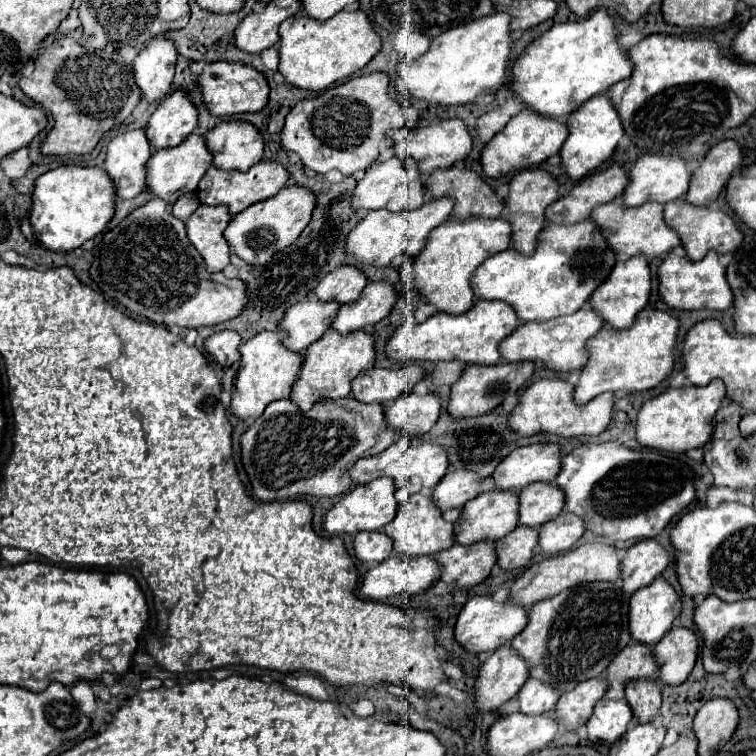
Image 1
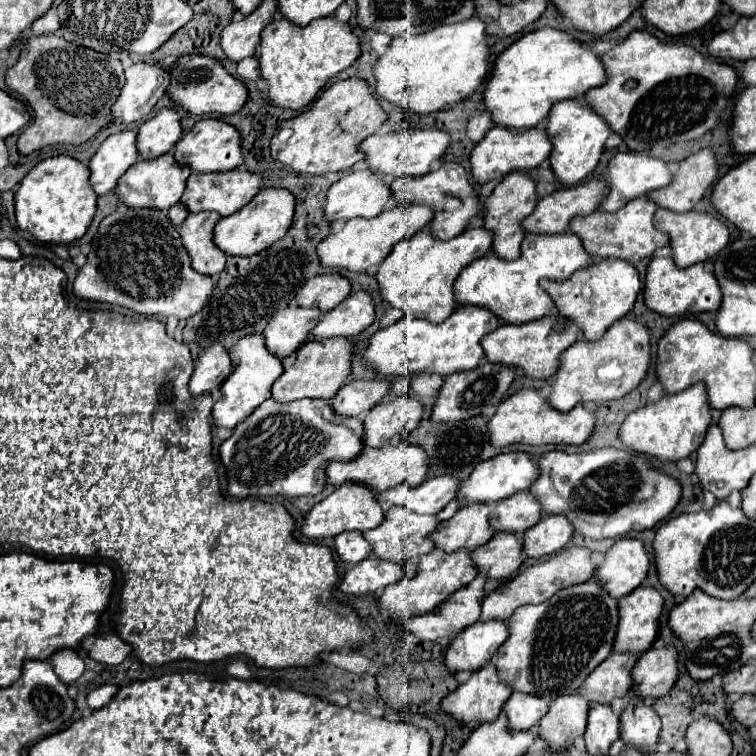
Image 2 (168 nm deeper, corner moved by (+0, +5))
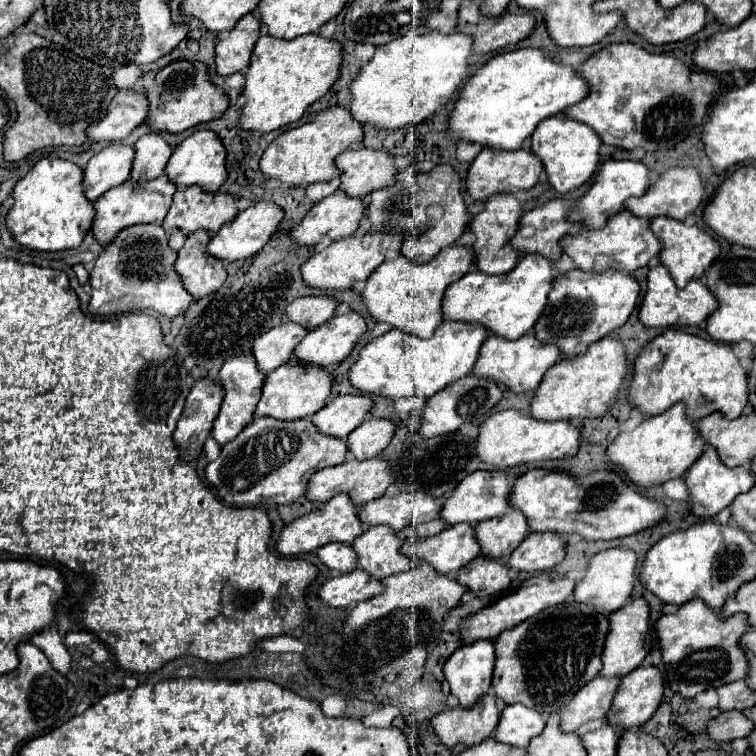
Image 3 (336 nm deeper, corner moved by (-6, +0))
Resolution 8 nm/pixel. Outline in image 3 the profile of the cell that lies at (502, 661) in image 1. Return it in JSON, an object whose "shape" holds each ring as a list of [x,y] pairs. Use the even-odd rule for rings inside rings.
{"shape":[[[483,694],[469,708],[455,706],[455,708],[447,708],[447,710],[439,712],[437,716],[431,718],[431,724],[447,748],[453,748],[457,742],[465,742],[465,746],[475,746],[475,744],[483,742],[485,738],[493,736],[493,732],[495,732],[495,726],[499,722],[499,710],[497,710],[495,702],[497,702],[497,698],[493,694]]]}

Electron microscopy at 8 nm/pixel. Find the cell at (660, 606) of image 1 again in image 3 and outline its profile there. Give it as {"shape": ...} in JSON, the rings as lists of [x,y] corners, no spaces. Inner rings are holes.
{"shape":[[[633,598],[623,608],[611,614],[611,630],[607,634],[607,644],[603,650],[603,670],[601,676],[625,676],[633,672],[649,654],[647,636],[649,636],[649,604],[643,598]]]}

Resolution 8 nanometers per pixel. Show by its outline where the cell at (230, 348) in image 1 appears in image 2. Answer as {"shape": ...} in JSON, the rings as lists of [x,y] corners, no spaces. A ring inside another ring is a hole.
{"shape":[[[213,345],[213,349],[207,349],[195,367],[195,373],[189,381],[189,393],[193,397],[211,393],[215,387],[221,385],[221,381],[225,381],[225,377],[229,377],[233,365],[229,359],[229,353],[225,349],[221,349],[221,345]]]}

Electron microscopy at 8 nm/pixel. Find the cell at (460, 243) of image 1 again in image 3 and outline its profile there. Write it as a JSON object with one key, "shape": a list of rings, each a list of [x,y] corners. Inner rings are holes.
{"shape":[[[449,246],[443,248],[431,262],[413,264],[411,260],[397,256],[395,260],[383,262],[367,280],[363,300],[369,314],[377,322],[387,322],[393,328],[409,332],[417,338],[431,338],[443,322],[443,296],[449,284],[463,278],[475,266],[475,250],[471,246]]]}

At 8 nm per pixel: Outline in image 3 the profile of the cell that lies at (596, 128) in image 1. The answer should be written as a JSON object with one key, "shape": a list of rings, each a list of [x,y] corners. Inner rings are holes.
{"shape":[[[557,114],[557,116],[551,116],[551,118],[543,120],[535,128],[529,148],[533,150],[533,154],[537,154],[541,158],[551,186],[557,192],[567,194],[567,192],[573,192],[579,186],[583,186],[597,172],[601,144],[603,142],[595,134],[593,128],[589,128],[587,124],[577,122],[577,120],[573,120],[565,114]]]}

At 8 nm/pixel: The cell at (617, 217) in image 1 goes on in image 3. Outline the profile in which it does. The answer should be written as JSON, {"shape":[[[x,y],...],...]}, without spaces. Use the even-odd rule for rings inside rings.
{"shape":[[[623,210],[615,214],[605,228],[593,230],[593,228],[583,228],[575,236],[563,236],[561,238],[561,248],[569,258],[583,270],[593,270],[593,272],[605,272],[609,268],[613,270],[623,270],[623,272],[635,272],[637,268],[647,266],[647,262],[653,256],[659,256],[663,244],[661,240],[649,230],[651,226],[649,218],[639,218],[631,214],[629,210]]]}

